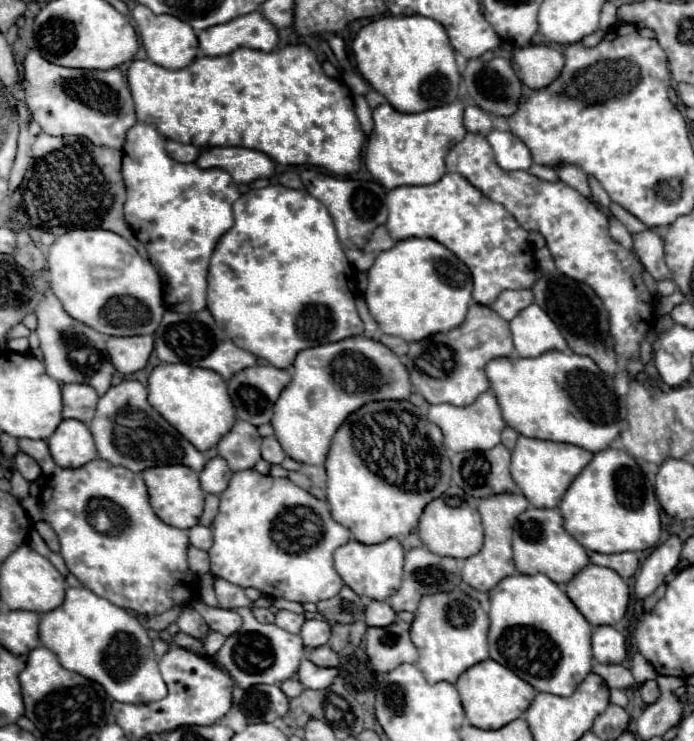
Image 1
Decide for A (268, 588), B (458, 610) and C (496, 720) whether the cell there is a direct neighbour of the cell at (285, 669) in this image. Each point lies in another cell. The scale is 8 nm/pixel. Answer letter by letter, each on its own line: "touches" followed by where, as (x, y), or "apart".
A: apart
B: apart
C: apart

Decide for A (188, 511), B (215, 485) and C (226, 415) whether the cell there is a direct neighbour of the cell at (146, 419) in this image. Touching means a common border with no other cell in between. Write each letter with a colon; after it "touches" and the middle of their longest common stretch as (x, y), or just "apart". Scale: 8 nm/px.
A: touches (172, 464)
B: touches (203, 466)
C: touches (170, 423)

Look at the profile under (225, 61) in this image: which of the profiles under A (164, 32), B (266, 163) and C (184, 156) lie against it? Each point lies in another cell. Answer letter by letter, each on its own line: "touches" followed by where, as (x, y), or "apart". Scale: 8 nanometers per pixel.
A: touches (169, 68)
B: touches (245, 147)
C: touches (184, 142)

